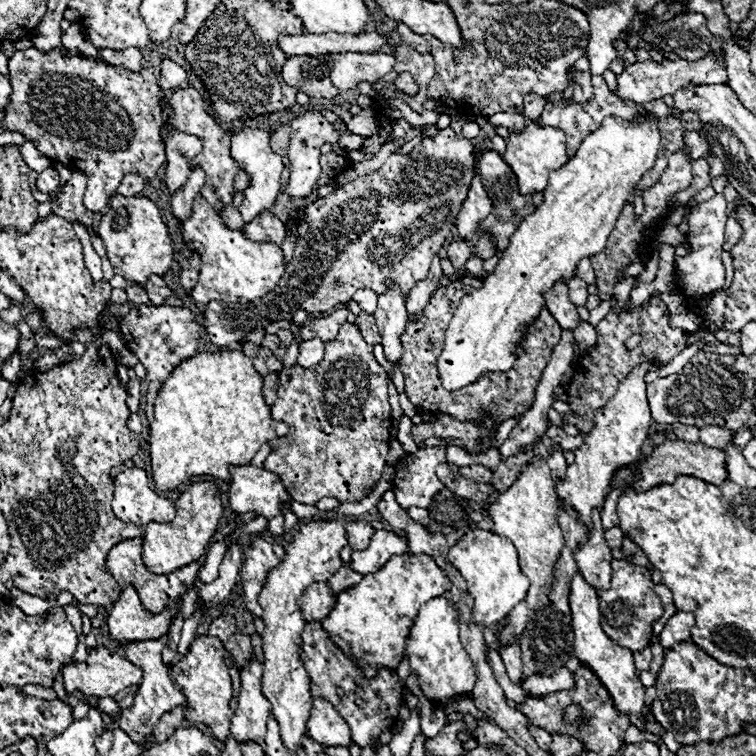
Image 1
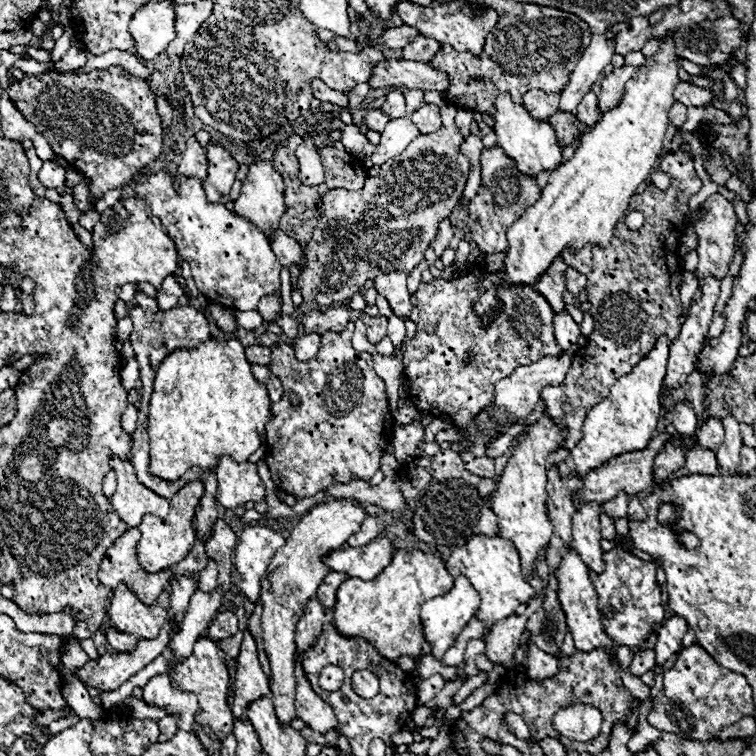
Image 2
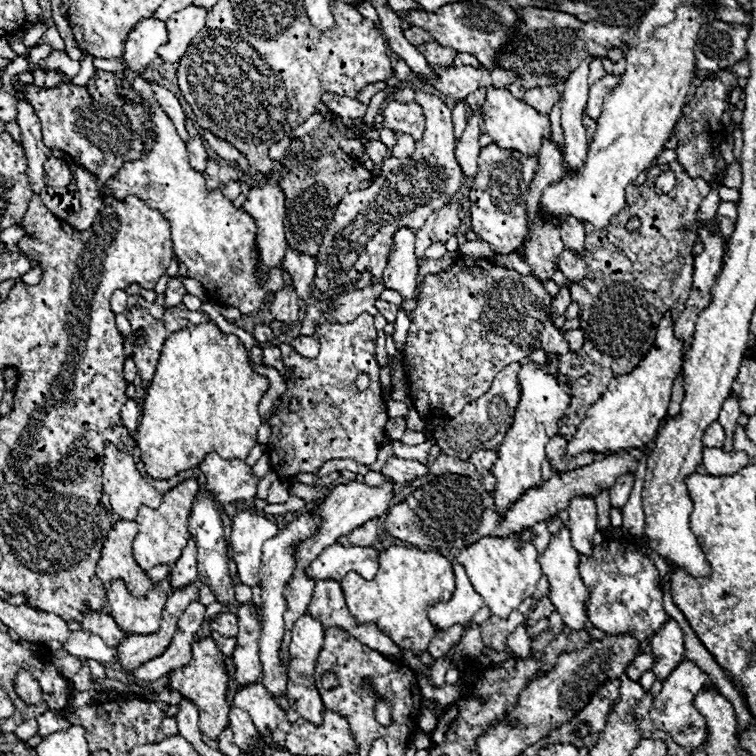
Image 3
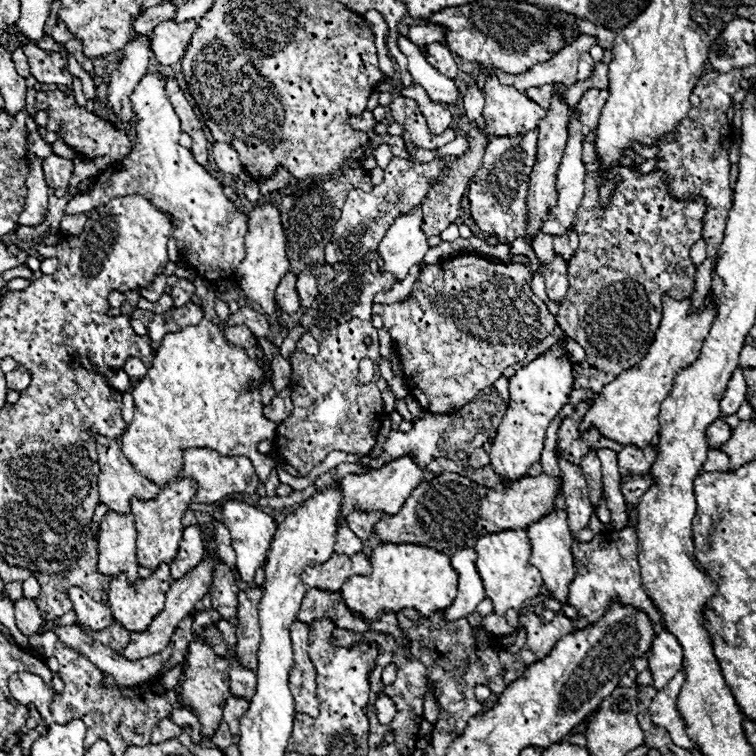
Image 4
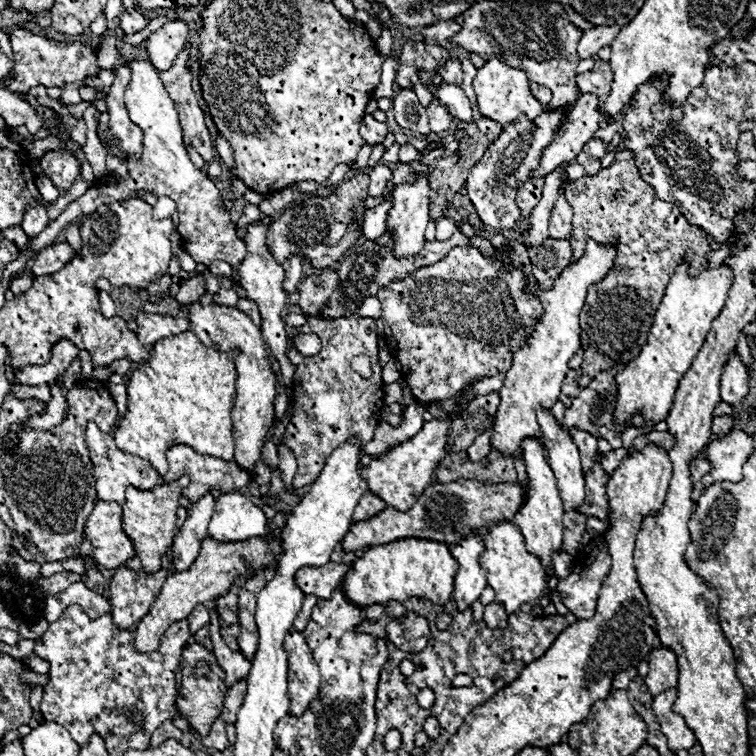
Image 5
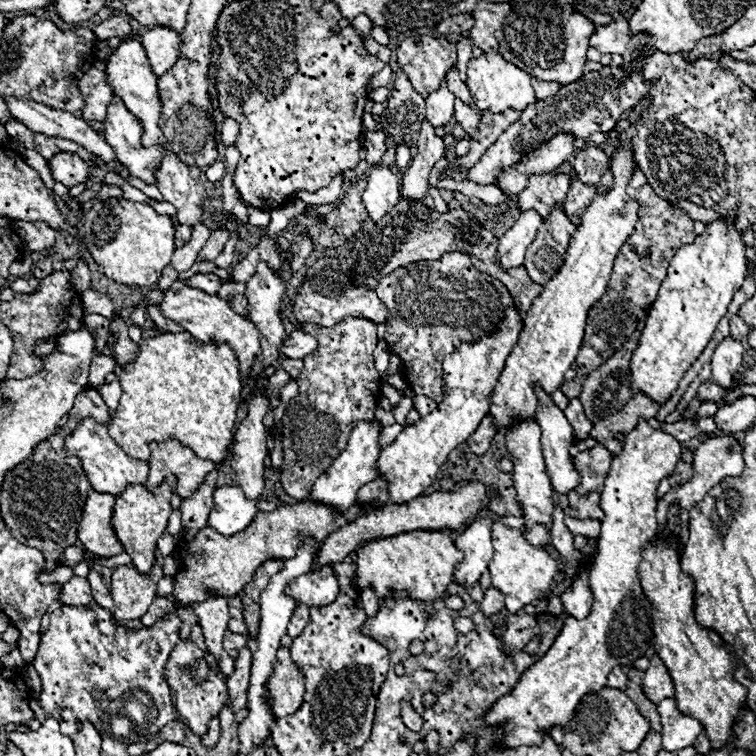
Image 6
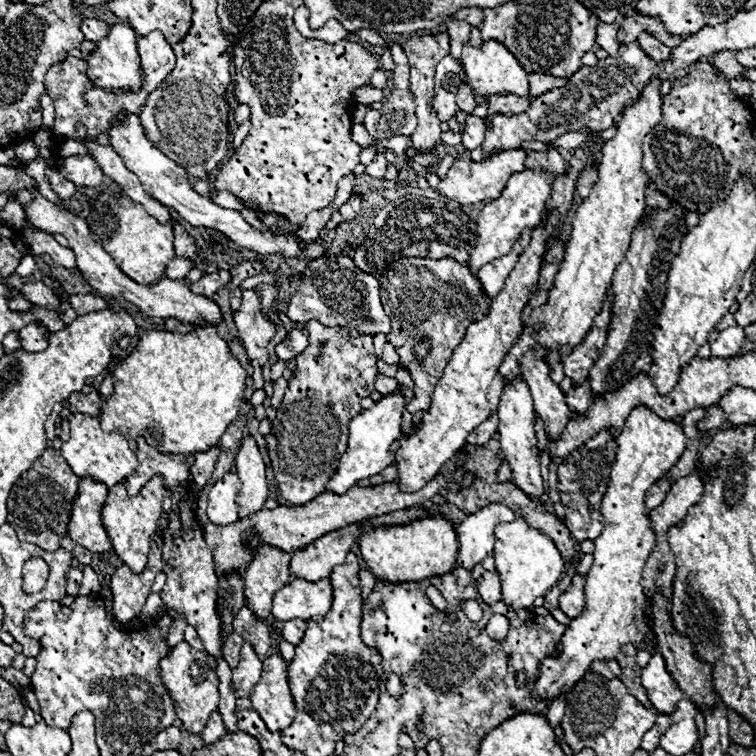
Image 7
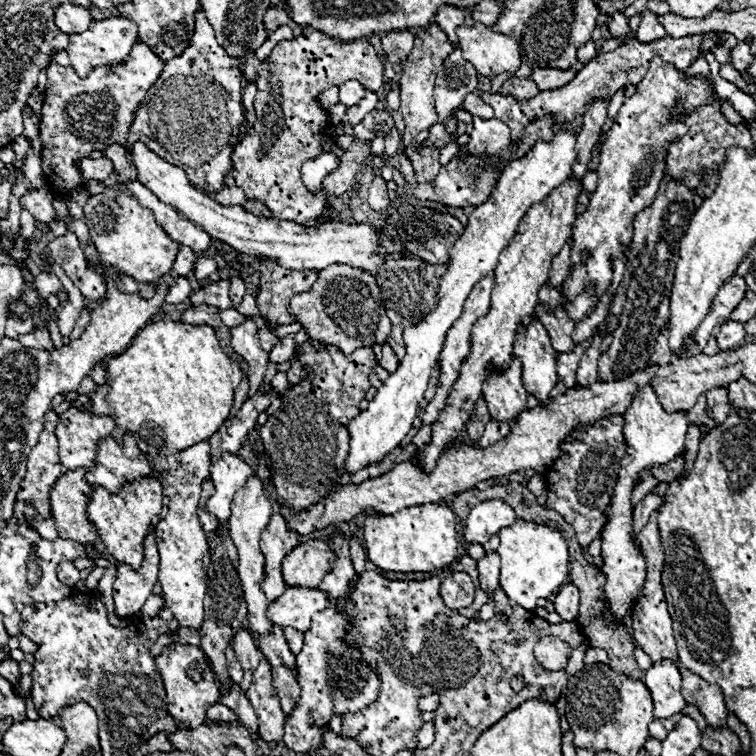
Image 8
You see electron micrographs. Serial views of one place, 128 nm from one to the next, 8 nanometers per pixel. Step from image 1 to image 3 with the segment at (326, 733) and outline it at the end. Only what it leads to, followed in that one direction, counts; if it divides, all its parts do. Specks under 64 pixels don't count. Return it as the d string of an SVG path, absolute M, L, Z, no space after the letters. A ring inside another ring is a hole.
M304 614L292 628L292 642L290 642L290 672L288 672L288 702L294 712L298 712L308 722L320 726L322 724L322 698L314 684L314 662L318 658L320 646L324 640L324 626L318 622L318 616Z

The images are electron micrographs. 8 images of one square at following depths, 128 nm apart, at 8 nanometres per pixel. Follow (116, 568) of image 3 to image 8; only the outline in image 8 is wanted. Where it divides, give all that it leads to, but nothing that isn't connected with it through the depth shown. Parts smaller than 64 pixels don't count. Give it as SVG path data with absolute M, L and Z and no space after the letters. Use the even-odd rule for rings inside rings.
M66 470L52 490L54 526L62 538L82 544L96 544L100 540L96 526L88 518L88 502L94 484L86 482L86 470Z

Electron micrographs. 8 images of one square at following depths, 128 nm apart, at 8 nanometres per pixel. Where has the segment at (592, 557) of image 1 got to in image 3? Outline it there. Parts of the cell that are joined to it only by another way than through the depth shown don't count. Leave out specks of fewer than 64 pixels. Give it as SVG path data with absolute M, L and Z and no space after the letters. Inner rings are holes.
M574 498L570 506L566 508L568 512L568 530L572 536L572 546L584 554L592 554L592 538L598 532L596 528L596 504L592 498Z

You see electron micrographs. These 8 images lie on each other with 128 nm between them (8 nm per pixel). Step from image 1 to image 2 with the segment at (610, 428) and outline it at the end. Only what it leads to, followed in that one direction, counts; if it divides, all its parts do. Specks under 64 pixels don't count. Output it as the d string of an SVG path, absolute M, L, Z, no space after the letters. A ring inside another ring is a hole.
M660 338L654 350L650 350L650 354L642 362L638 362L638 366L634 366L630 374L616 380L608 398L604 398L600 404L590 408L582 426L584 436L570 450L572 460L568 463L563 460L558 464L561 478L567 477L570 471L574 470L578 478L584 480L586 474L590 474L594 468L600 468L610 458L616 458L626 452L642 450L644 446L648 446L648 442L654 436L656 422L662 414L660 388L664 384L666 366L668 366L668 344L666 344L666 338Z

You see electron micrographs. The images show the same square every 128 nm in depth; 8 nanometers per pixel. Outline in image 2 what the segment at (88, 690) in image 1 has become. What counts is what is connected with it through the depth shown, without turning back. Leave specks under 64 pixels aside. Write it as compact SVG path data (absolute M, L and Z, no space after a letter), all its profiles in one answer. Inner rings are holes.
M166 622L166 626L162 626L162 634L158 634L158 638L154 638L150 642L140 640L132 654L104 652L96 660L90 660L88 664L76 668L74 676L84 686L90 686L90 688L96 688L102 692L116 690L128 678L132 678L136 672L140 672L146 664L150 664L156 656L160 656L164 652L164 648L170 642L170 634L172 634L172 624Z

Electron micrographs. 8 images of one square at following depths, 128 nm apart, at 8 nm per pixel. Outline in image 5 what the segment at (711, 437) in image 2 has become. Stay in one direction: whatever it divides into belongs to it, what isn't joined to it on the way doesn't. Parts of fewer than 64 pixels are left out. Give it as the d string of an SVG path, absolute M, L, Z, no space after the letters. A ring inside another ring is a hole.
M716 416L714 422L712 422L712 434L716 434L716 436L726 436L726 434L732 432L734 426L736 426L734 418L730 418L730 416Z

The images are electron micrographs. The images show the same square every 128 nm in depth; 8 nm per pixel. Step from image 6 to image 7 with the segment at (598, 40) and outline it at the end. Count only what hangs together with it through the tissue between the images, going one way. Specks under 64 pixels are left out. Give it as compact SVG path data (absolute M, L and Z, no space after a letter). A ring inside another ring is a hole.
M628 16L628 18L624 18L620 28L618 28L616 40L618 40L620 46L628 46L628 44L638 40L640 32L654 34L654 38L658 38L658 42L662 42L664 46L670 46L670 48L674 48L676 44L682 42L682 38L678 38L678 36L674 36L674 38L668 36L660 20L646 18L646 16Z

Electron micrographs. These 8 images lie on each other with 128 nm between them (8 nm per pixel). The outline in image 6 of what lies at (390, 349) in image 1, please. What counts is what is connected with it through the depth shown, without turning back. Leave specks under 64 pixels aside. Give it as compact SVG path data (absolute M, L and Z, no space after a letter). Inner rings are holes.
M422 122L420 128L420 136L416 140L416 150L414 150L414 158L408 164L404 176L402 176L402 184L400 184L400 196L404 200L418 200L422 202L426 192L428 192L428 178L430 172L434 168L434 164L444 158L444 140L438 138L434 134L434 128L430 126L430 122Z

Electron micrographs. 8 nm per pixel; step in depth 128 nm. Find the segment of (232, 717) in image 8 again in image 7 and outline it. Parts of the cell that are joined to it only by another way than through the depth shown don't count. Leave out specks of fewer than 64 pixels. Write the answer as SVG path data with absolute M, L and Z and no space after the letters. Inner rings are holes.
M212 712L206 726L204 726L204 730L202 730L202 740L206 744L210 744L214 740L218 742L218 738L222 738L222 734L224 734L224 722L220 718L220 712Z

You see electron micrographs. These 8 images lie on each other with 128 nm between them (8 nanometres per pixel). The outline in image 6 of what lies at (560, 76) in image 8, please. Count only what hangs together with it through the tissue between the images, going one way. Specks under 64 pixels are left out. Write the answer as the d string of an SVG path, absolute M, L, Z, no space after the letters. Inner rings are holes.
M532 78L532 88L534 88L534 94L536 94L538 100L550 98L560 90L560 86L556 82L544 82L544 80L538 80L538 78Z

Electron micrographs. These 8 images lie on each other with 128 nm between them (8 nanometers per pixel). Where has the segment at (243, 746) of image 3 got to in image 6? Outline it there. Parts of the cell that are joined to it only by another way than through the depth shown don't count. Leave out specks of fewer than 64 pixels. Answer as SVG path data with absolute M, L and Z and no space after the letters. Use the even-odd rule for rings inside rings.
M244 648L244 650L240 650L240 654L236 658L236 668L234 668L232 676L226 678L228 700L232 704L234 714L246 706L246 694L248 694L248 686L250 686L250 666L252 666L252 652L248 648Z

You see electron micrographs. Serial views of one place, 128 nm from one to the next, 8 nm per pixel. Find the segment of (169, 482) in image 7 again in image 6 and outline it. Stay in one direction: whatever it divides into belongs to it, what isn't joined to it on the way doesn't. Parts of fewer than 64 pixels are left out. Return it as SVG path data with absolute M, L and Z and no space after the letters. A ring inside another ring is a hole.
M168 440L162 444L152 446L152 458L150 458L150 476L146 488L158 486L168 474L174 474L178 478L176 494L180 498L190 498L202 480L208 476L208 472L218 470L218 464L212 460L198 458L190 448L182 446L180 442Z

